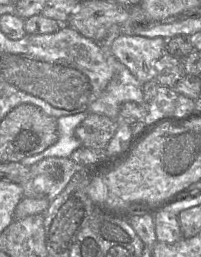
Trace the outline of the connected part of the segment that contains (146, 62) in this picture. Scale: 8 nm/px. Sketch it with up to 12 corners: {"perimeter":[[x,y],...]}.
{"perimeter":[[120,34],[109,52],[144,84],[166,39]]}

